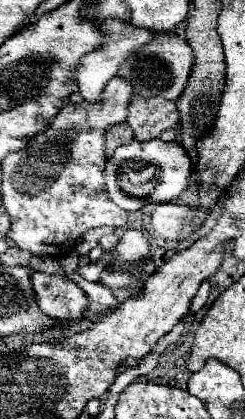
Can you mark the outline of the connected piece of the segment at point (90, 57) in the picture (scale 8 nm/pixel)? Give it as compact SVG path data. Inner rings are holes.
M108 18L108 20L104 20L102 26L100 26L100 30L102 30L102 36L104 36L104 44L98 50L94 50L94 52L84 54L80 58L76 70L74 70L74 84L76 84L78 92L82 94L82 98L86 102L98 102L100 94L102 94L102 88L106 86L106 82L110 78L116 76L120 64L128 58L128 54L136 52L138 48L142 48L144 44L148 44L154 38L154 34L150 30L136 28L136 26L128 24L128 22L122 22L120 18Z

